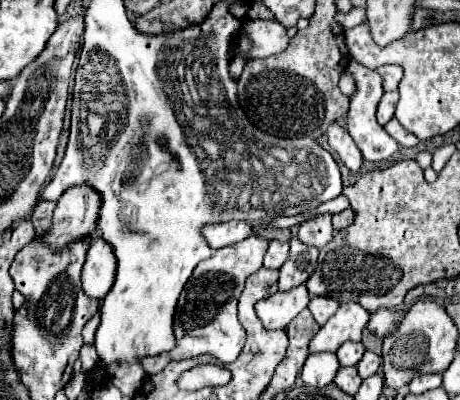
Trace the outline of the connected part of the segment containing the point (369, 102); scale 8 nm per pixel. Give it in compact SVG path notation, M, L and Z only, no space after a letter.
M349 64L347 70L351 72L351 76L355 78L355 94L351 96L351 108L349 108L349 114L347 114L347 132L351 134L351 138L355 140L355 144L359 146L363 158L367 160L373 160L373 162L379 162L379 160L387 160L393 152L397 152L399 144L385 132L383 126L377 124L375 120L375 110L377 110L377 102L381 100L383 96L383 88L381 88L381 76L375 72L375 70L369 70L365 68L363 64Z

